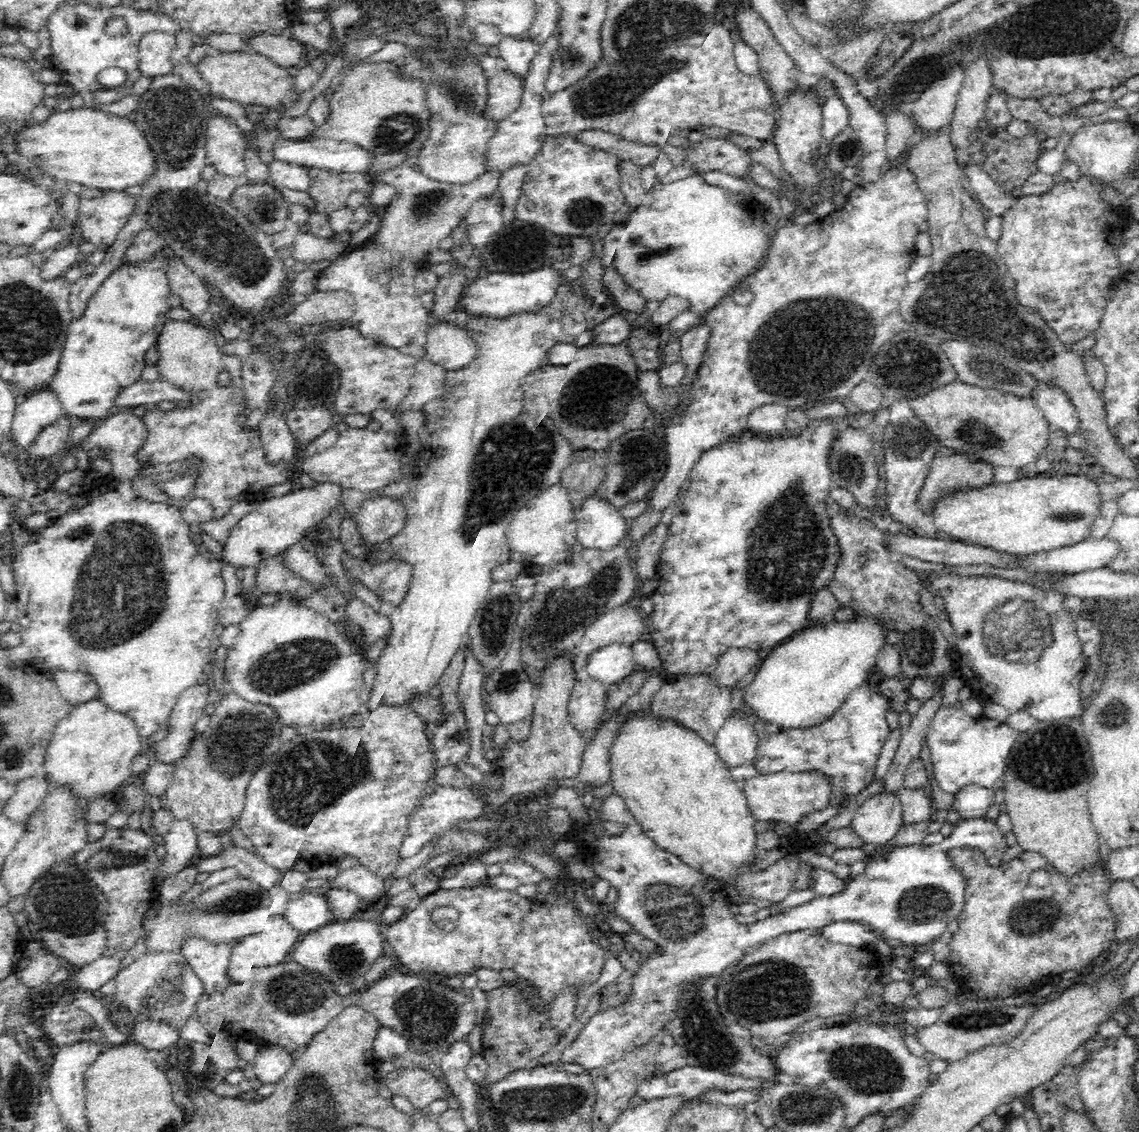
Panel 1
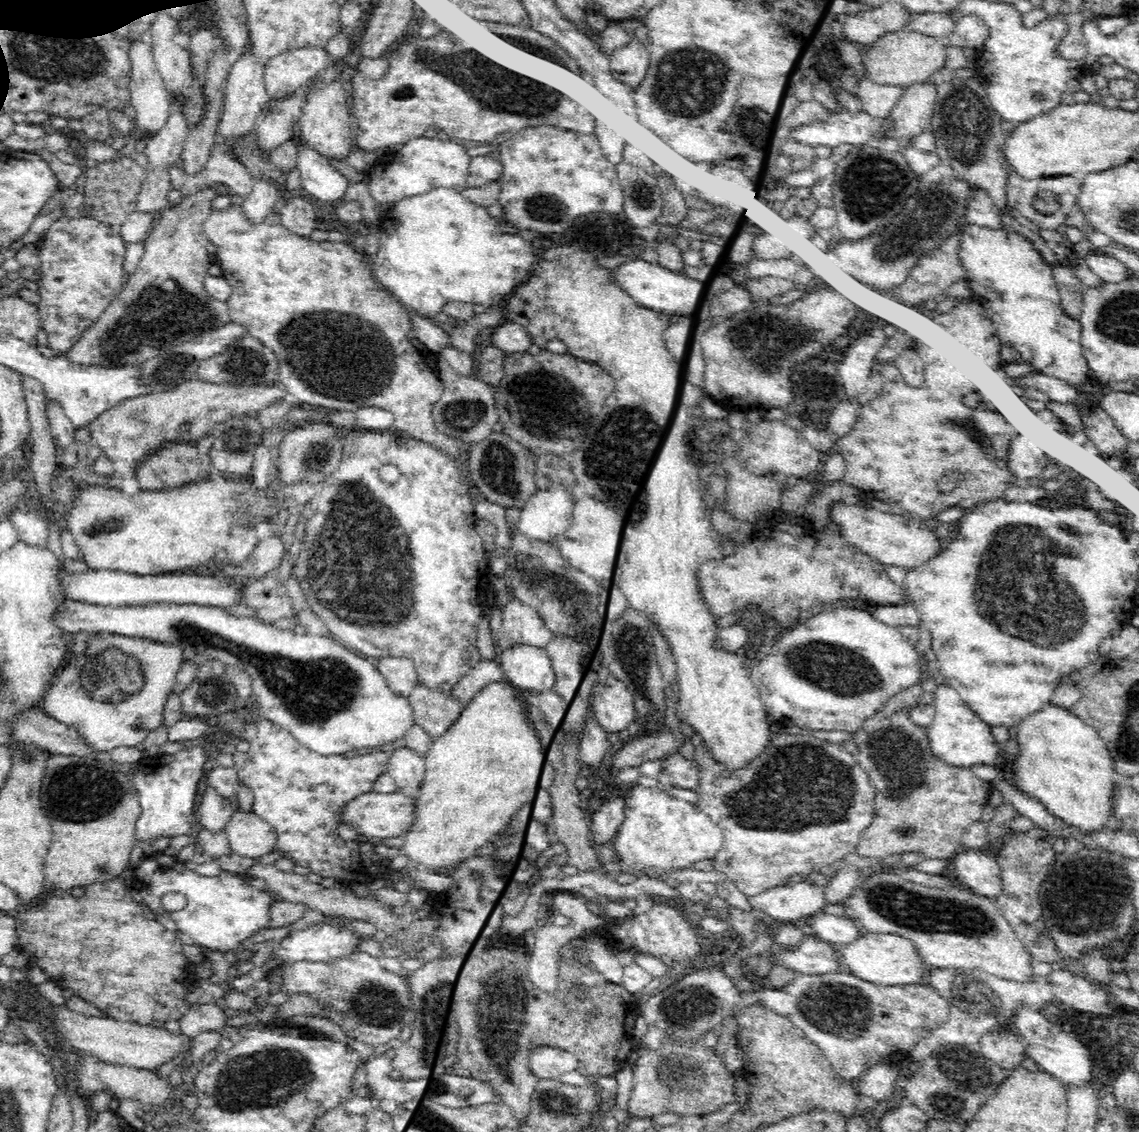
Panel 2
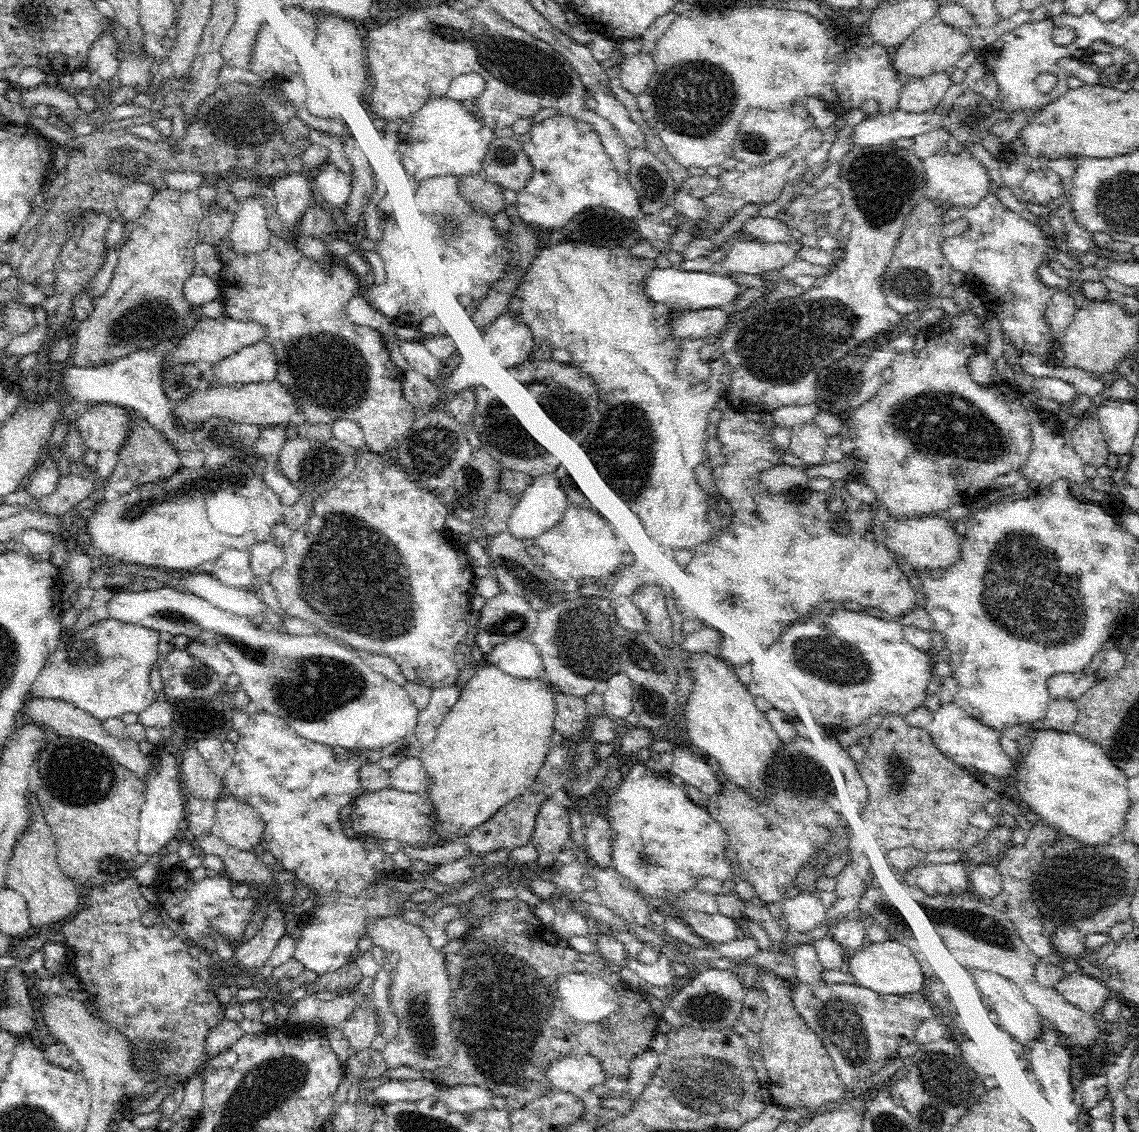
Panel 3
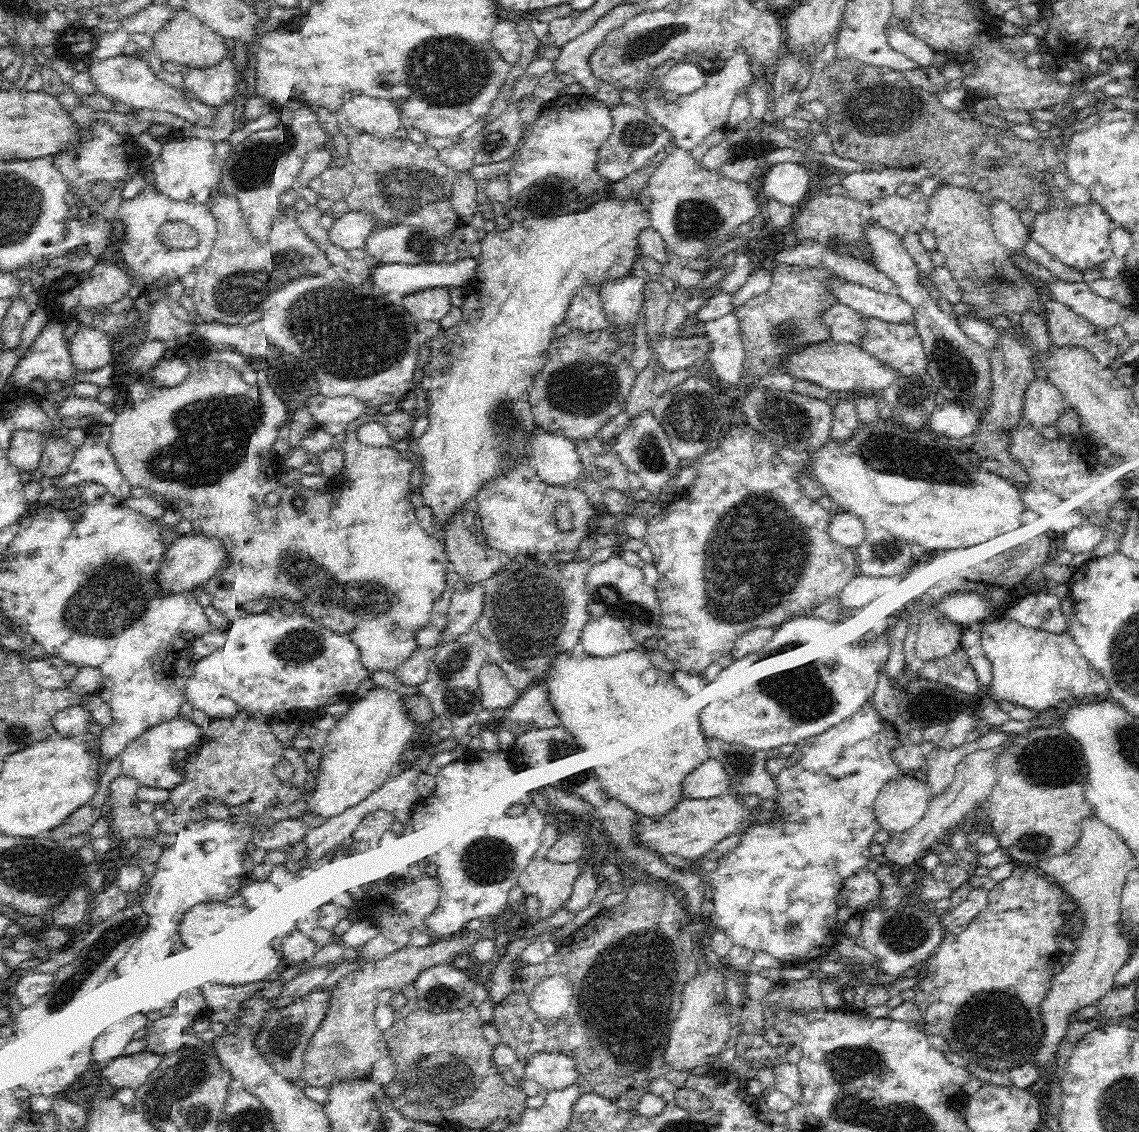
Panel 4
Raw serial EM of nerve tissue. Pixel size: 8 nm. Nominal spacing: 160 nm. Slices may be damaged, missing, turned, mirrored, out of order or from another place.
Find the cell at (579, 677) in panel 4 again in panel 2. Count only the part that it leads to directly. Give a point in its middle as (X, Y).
(487, 764)

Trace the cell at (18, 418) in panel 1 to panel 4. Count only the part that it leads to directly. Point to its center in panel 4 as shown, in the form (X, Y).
(27, 449)

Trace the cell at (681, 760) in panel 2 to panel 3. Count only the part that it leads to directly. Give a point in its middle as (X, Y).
(693, 769)

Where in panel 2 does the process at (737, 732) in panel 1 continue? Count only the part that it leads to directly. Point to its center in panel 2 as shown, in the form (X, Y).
(406, 769)

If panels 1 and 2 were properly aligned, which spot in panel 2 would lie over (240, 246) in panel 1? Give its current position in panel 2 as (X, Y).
(896, 230)

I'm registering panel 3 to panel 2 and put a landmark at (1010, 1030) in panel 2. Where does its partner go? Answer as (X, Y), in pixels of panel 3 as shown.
(997, 1019)

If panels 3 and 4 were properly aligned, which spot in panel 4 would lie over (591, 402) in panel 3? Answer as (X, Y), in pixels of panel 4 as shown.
(535, 378)

